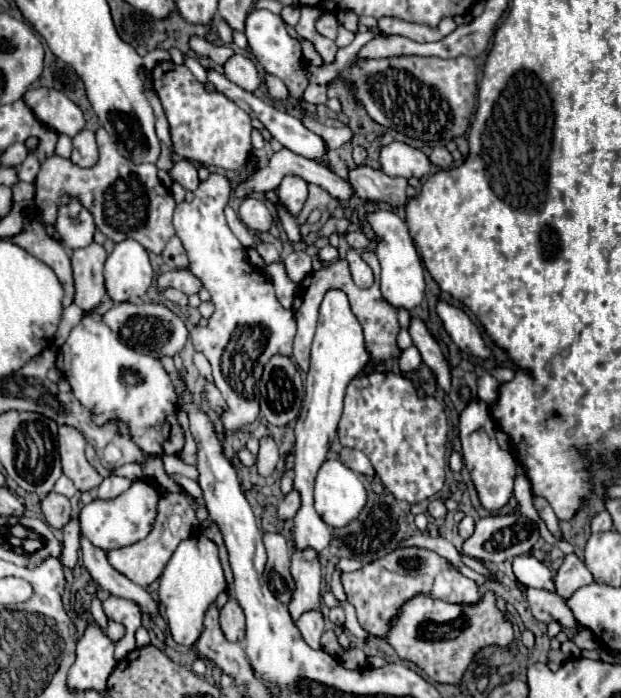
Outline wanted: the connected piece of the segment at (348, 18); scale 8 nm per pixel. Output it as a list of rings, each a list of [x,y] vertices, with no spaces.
[[[345,10],[345,12],[339,12],[337,14],[337,18],[339,18],[339,22],[349,30],[349,32],[357,32],[359,30],[359,16],[355,14],[355,12],[349,12],[349,10]]]

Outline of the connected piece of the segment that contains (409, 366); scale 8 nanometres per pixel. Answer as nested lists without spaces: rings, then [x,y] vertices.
[[[415,346],[403,350],[403,354],[399,356],[399,370],[401,372],[411,372],[411,370],[419,368],[419,364],[421,364],[421,354]]]

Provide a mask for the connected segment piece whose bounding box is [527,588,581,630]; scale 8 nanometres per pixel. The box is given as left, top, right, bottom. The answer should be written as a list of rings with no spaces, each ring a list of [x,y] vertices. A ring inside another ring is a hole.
[[[529,588],[527,600],[529,600],[529,608],[537,622],[543,622],[543,624],[559,622],[563,628],[573,628],[573,630],[581,628],[581,624],[577,624],[577,620],[573,616],[573,612],[569,612],[569,606],[557,594],[547,592],[547,590]]]

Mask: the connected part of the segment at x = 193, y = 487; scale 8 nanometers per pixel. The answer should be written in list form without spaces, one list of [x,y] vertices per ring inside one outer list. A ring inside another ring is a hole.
[[[173,476],[173,480],[175,482],[179,482],[189,494],[193,494],[197,500],[201,500],[203,498],[203,492],[201,492],[201,486],[195,482],[195,480],[189,480],[189,478],[185,478],[185,476]]]

